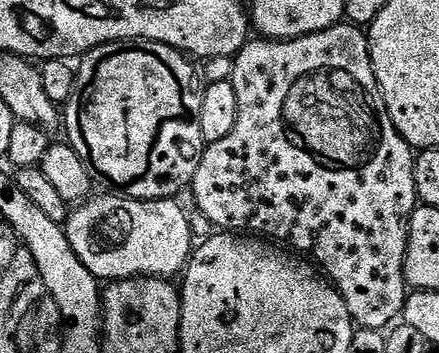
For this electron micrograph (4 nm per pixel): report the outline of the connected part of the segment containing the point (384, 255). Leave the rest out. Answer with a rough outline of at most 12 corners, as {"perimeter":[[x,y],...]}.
{"perimeter":[[348,21],[246,42],[191,192],[405,310],[415,151]]}

